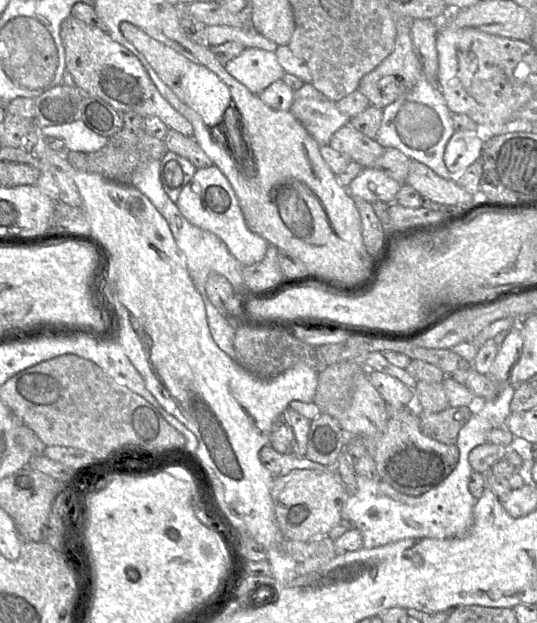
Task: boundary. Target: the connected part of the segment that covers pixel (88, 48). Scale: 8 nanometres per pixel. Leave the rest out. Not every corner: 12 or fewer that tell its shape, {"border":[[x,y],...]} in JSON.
{"border":[[72,16],[66,71],[85,96],[193,138],[142,62]]}

